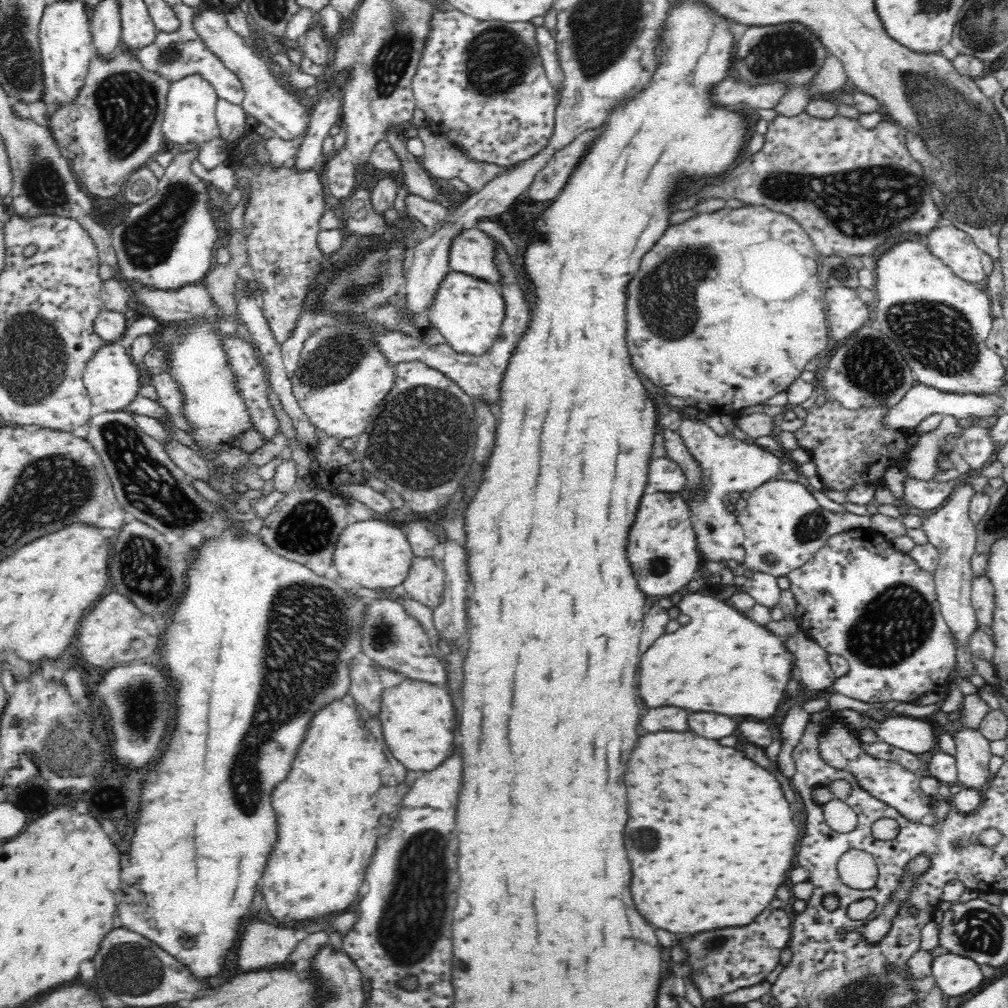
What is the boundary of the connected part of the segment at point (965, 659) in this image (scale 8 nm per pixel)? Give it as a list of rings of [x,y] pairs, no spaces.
[[[962,477],[961,481],[950,491],[946,497],[945,503],[934,509],[932,512],[918,512],[920,517],[920,529],[922,529],[928,541],[934,544],[939,551],[939,566],[934,572],[935,590],[938,596],[941,615],[944,617],[945,623],[949,626],[956,652],[956,668],[958,674],[958,690],[960,694],[966,698],[970,694],[978,693],[976,688],[970,681],[972,676],[978,674],[977,662],[970,652],[970,636],[974,634],[974,630],[979,628],[975,609],[972,607],[971,586],[972,586],[972,569],[971,558],[975,554],[976,532],[975,523],[969,518],[969,506],[972,496],[976,494],[974,486],[967,482],[967,477]]]

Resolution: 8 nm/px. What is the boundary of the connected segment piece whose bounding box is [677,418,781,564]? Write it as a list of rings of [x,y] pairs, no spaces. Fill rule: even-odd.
[[[699,419],[681,420],[677,433],[701,468],[701,485],[696,487],[686,484],[681,493],[690,514],[690,525],[694,529],[696,549],[702,563],[734,560],[738,564],[745,564],[745,552],[742,550],[744,532],[737,518],[730,512],[732,507],[726,508],[724,496],[749,493],[763,482],[774,479],[780,474],[780,458],[754,442],[742,442],[734,435],[720,436]]]

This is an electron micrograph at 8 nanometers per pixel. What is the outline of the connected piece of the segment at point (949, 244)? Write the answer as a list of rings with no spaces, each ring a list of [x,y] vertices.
[[[942,223],[928,234],[929,251],[949,266],[960,278],[981,285],[987,281],[982,265],[982,250],[966,231]]]

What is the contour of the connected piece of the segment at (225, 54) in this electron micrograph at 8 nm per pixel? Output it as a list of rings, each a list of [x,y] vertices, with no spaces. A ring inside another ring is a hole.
[[[210,6],[199,11],[192,18],[192,28],[208,50],[221,60],[222,65],[232,70],[242,81],[245,100],[241,106],[247,115],[257,118],[262,123],[262,128],[270,128],[276,136],[286,140],[302,133],[306,134],[309,121],[306,108],[280,83],[279,76],[271,72],[266,60],[259,58],[246,44],[246,40],[230,28],[222,8]]]

